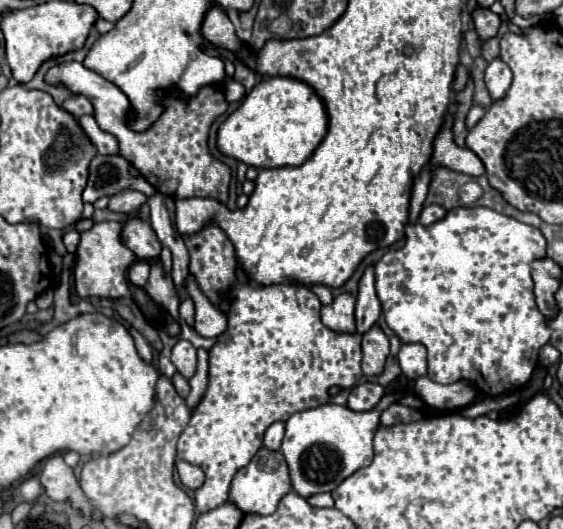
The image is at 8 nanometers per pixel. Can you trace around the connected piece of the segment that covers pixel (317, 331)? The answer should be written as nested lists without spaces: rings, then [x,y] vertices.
[[[208,223],[198,233],[182,235],[188,253],[190,253],[190,273],[194,275],[202,293],[210,299],[212,305],[220,307],[226,315],[228,329],[216,337],[216,343],[208,351],[210,363],[210,383],[206,395],[194,407],[192,419],[182,431],[178,439],[178,459],[184,459],[192,465],[198,465],[206,473],[204,485],[196,491],[196,509],[206,513],[230,497],[230,483],[238,469],[246,467],[256,451],[262,447],[264,431],[276,423],[286,421],[290,415],[312,409],[328,403],[330,389],[350,389],[360,377],[360,359],[362,349],[360,333],[336,333],[330,331],[320,321],[320,299],[304,285],[252,285],[248,281],[240,281],[236,275],[236,251],[226,233],[216,225]]]

